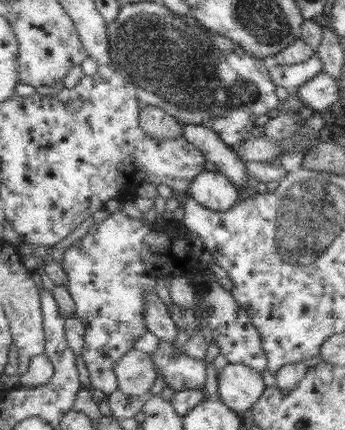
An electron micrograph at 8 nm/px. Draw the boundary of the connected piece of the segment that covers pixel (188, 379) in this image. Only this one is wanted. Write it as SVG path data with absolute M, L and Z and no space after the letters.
M159 341L158 349L151 354L151 358L156 364L156 372L164 376L164 383L176 392L187 389L202 389L206 387L208 381L208 371L206 363L202 359L196 359L180 349L176 351L174 342Z

